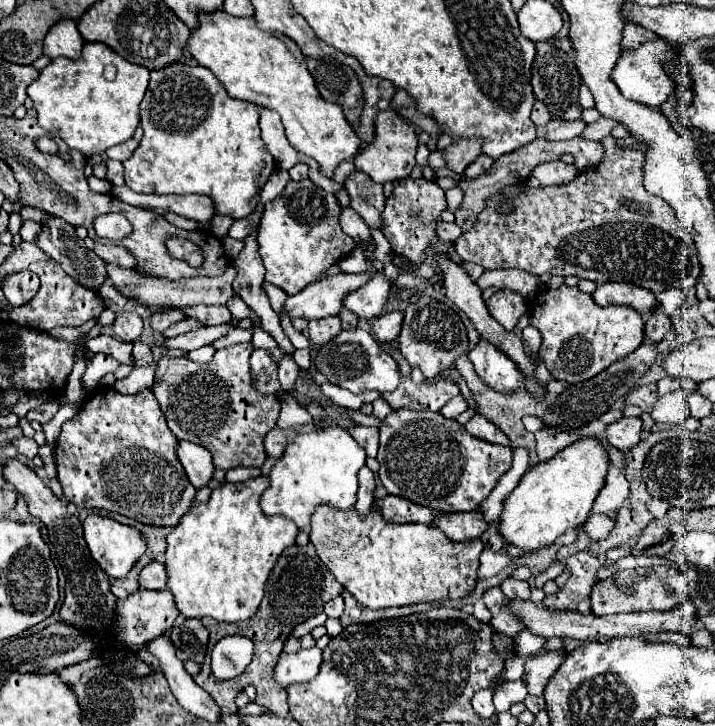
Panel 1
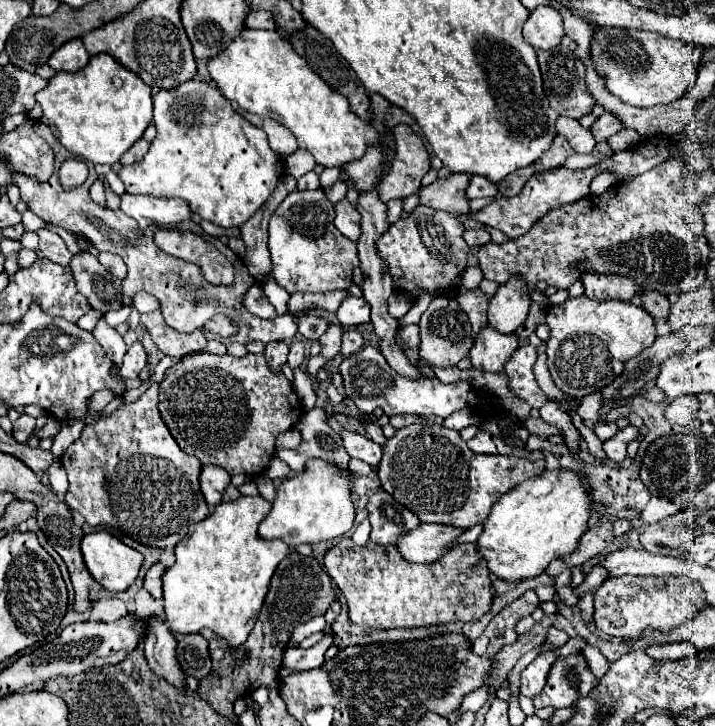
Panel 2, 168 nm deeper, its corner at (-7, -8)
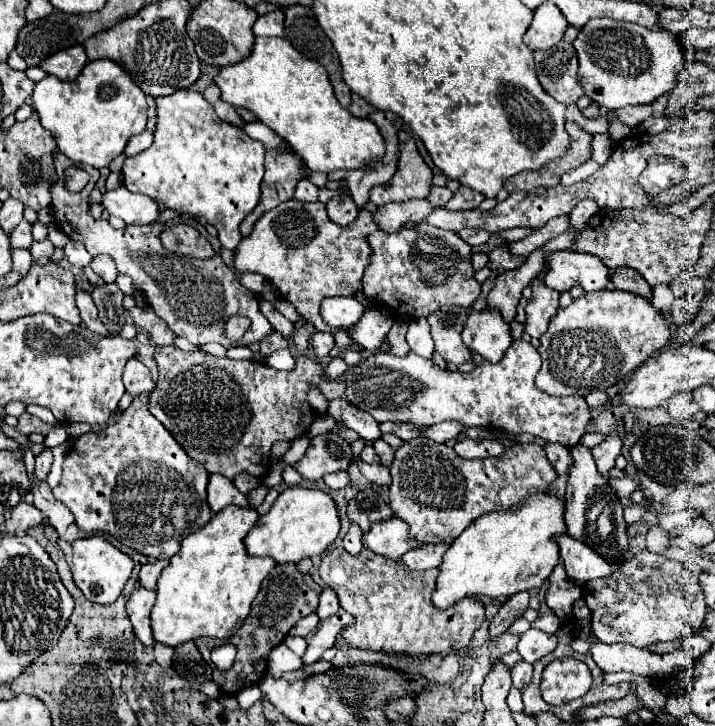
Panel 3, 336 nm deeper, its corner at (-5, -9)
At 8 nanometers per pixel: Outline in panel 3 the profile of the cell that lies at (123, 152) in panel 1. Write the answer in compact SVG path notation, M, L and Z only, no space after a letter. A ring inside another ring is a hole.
M144 131L144 133L140 133L140 135L136 135L136 137L132 137L132 139L128 141L124 153L126 153L128 157L130 157L130 155L136 155L136 153L148 149L150 143L152 143L152 133L150 133L150 131Z

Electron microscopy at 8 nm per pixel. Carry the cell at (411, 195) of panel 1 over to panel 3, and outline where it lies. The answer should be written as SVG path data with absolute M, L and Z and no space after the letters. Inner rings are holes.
M420 223L414 229L404 227L392 235L376 231L368 237L368 243L374 249L374 253L370 257L370 267L366 267L364 279L362 279L364 295L368 299L374 299L392 317L420 319L420 317L428 317L430 313L434 313L436 309L440 309L444 305L472 307L480 295L480 283L474 279L474 269L470 263L472 247L452 231L444 231L444 229Z

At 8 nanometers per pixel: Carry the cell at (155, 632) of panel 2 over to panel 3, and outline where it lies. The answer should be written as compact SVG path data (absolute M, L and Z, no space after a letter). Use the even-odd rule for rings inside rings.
M136 587L130 597L126 599L126 611L128 611L128 619L134 627L136 637L146 645L152 647L154 645L154 637L152 637L152 629L150 629L150 611L156 599L156 591L144 589L144 587Z

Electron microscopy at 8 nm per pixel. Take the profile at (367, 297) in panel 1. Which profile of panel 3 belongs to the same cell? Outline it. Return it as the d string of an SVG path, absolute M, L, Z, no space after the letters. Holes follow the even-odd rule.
M330 297L322 301L320 307L320 315L322 319L330 325L330 327L338 327L338 329L348 329L352 327L352 323L358 323L358 319L362 317L364 307L352 297Z

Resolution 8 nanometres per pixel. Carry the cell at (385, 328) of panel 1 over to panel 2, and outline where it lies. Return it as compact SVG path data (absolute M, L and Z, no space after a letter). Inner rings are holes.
M406 324L406 326L400 326L398 330L396 330L396 340L400 340L400 342L404 342L404 346L408 346L408 348L418 348L418 344L420 344L420 336L418 336L418 326L414 326L414 324Z

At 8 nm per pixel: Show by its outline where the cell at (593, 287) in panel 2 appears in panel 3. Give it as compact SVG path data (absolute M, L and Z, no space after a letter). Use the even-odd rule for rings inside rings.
M564 249L546 255L546 273L542 275L546 287L564 293L570 287L580 285L584 291L598 291L610 281L610 269L590 253L578 253Z

